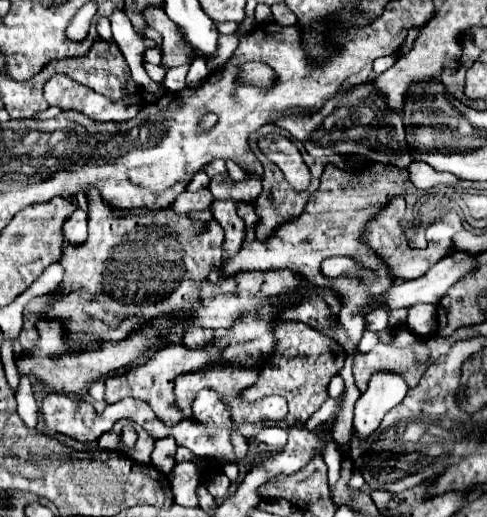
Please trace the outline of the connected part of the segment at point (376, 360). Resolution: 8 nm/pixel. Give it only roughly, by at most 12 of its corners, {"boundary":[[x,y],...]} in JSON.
{"boundary":[[379,342],[353,364],[355,385],[364,393],[375,372],[401,374],[415,388],[427,364],[415,354]]}

